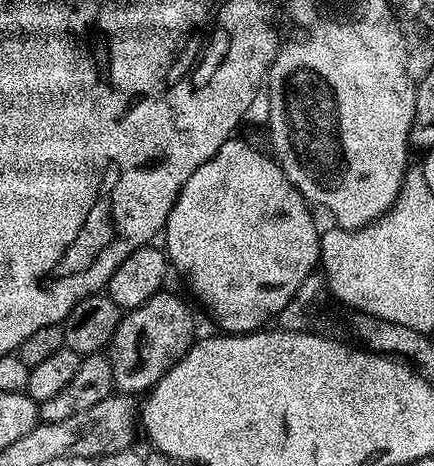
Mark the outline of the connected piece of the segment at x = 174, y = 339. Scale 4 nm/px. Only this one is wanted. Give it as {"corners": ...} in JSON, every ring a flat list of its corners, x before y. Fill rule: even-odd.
{"corners":[[161,290,147,304,130,309,120,319,109,345,111,379,123,394,146,393,191,349,196,339,195,320,187,304,168,290]]}

